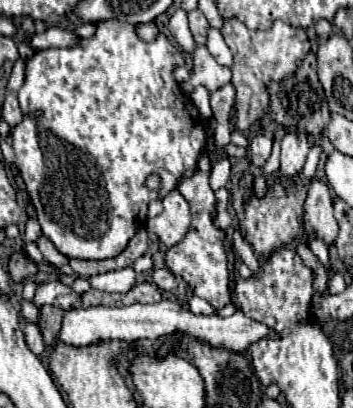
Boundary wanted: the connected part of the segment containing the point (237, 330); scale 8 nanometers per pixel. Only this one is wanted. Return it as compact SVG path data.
M163 299L153 305L141 305L133 303L127 307L89 307L89 309L69 309L63 317L61 327L61 341L69 345L91 345L101 339L123 339L123 341L137 341L137 339L157 339L161 335L171 333L185 333L193 339L199 339L203 343L209 343L211 347L229 349L235 353L243 353L251 343L263 339L263 337L275 337L275 333L245 317L241 311L233 313L231 317L219 317L219 315L195 315L189 309L183 309L177 301Z

